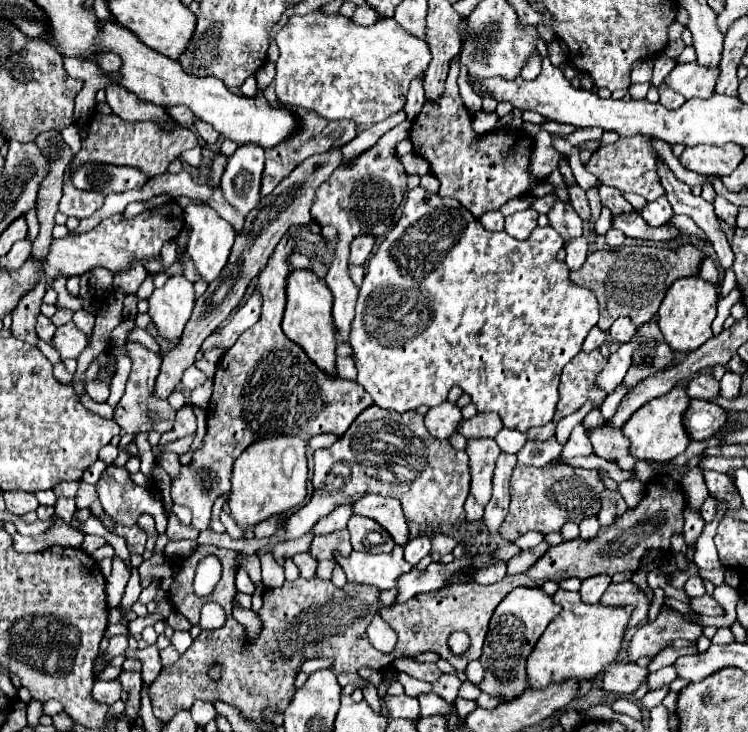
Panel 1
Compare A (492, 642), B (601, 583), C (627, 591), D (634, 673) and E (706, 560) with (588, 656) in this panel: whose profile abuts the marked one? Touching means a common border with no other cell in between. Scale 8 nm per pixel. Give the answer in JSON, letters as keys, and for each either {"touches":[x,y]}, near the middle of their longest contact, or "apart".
{"A":{"touches":[539,637]},"B":{"touches":[585,601]},"C":{"touches":[619,606]},"D":{"touches":[607,666]},"E":"apart"}

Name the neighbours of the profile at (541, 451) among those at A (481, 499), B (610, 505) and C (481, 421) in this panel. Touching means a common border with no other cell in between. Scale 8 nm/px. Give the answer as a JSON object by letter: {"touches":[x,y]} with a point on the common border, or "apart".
{"A":"apart","B":"apart","C":"apart"}

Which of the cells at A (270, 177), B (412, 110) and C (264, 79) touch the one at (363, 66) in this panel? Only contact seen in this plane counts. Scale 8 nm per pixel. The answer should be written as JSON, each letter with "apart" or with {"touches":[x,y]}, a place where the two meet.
{"A":{"touches":[321,115]},"B":{"touches":[408,88]},"C":{"touches":[275,73]}}

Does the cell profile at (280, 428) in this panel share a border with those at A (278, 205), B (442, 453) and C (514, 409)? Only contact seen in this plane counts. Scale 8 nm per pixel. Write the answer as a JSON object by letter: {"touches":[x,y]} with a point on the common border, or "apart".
{"A":{"touches":[271,253]},"B":{"touches":[354,419]},"C":{"touches":[365,390]}}

